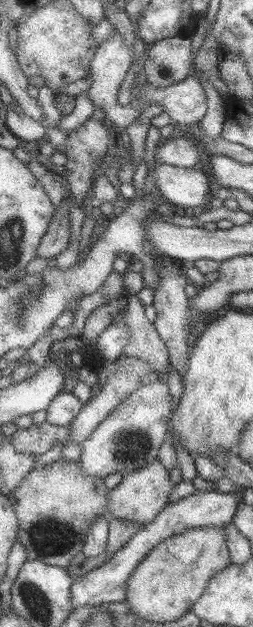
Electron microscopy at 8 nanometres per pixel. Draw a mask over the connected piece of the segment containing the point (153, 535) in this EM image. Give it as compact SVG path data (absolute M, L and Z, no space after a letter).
M195 491L193 494L178 499L174 503L168 503L155 515L155 518L140 527L131 538L113 553L108 561L87 571L83 577L71 580L69 585L68 602L71 609L81 606L97 606L106 603L123 602L125 596L125 582L133 568L137 566L153 545L163 541L165 537L181 533L191 528L221 527L231 522L232 513L237 508L237 496L233 493L220 493L211 491Z

